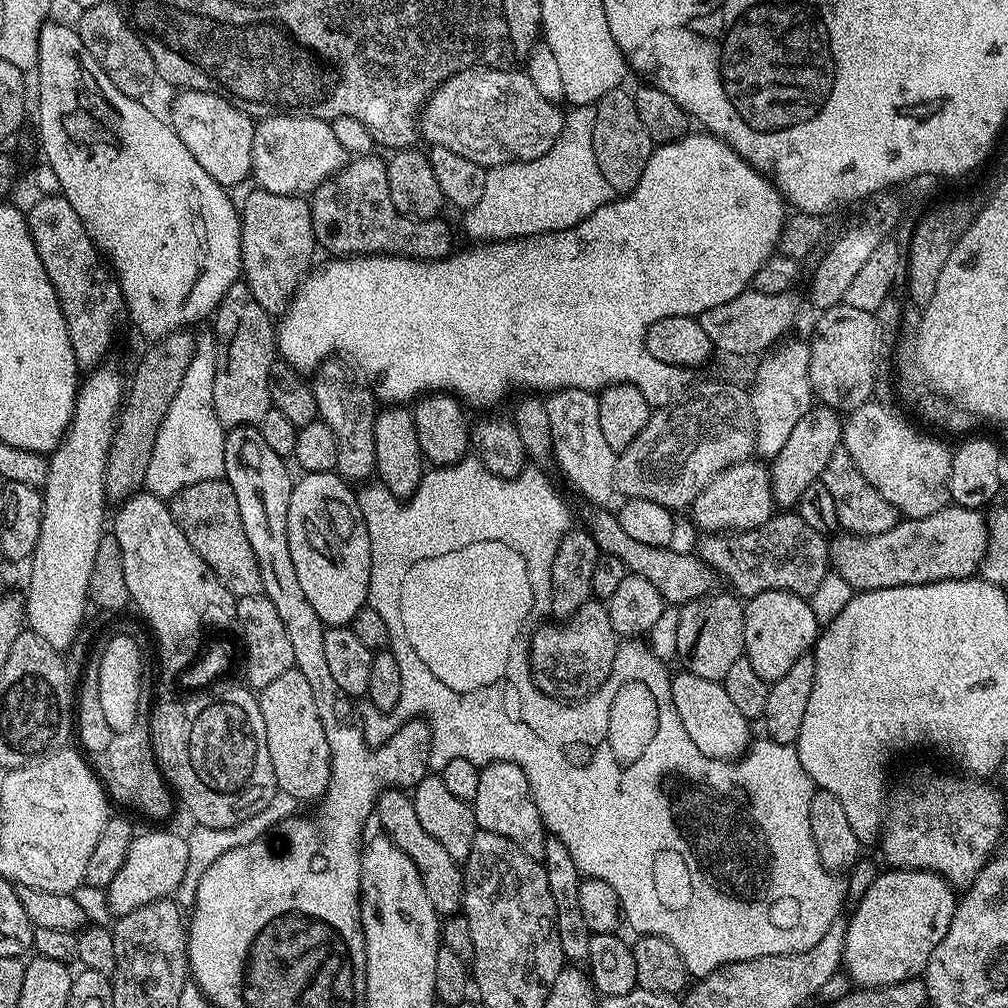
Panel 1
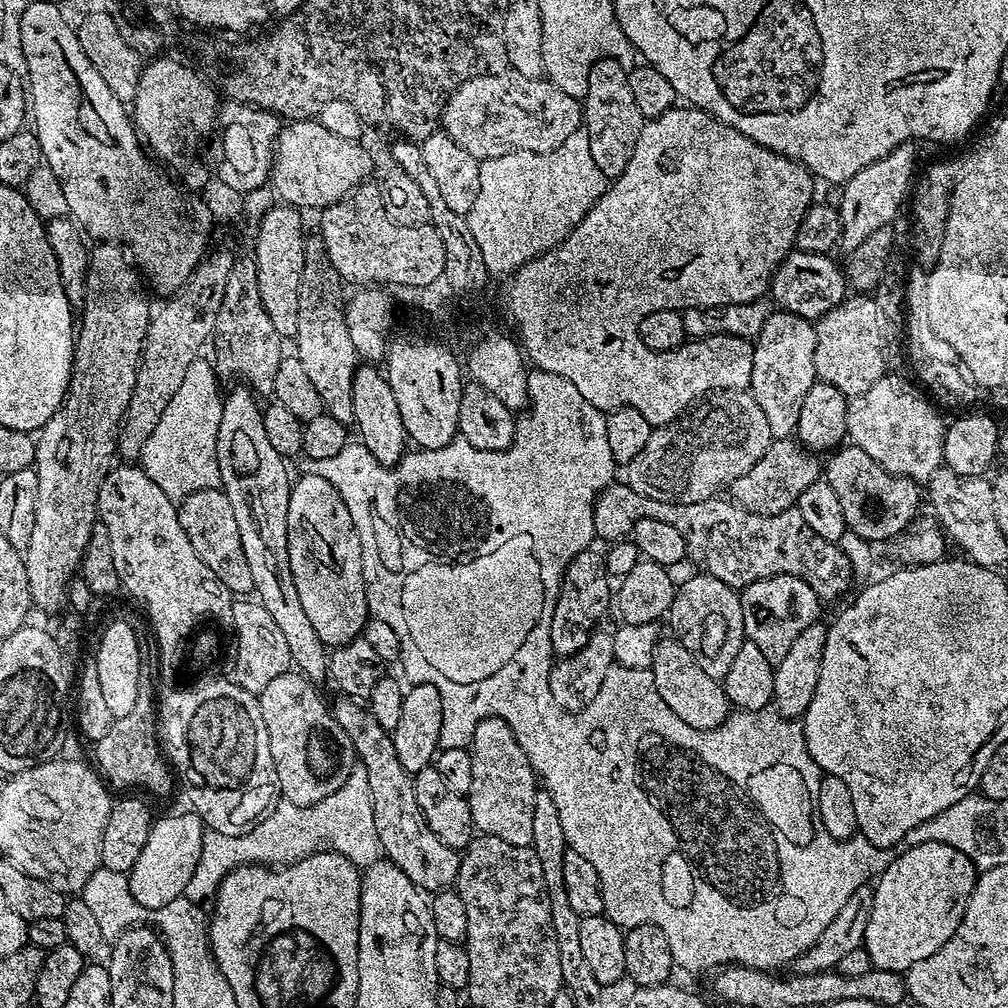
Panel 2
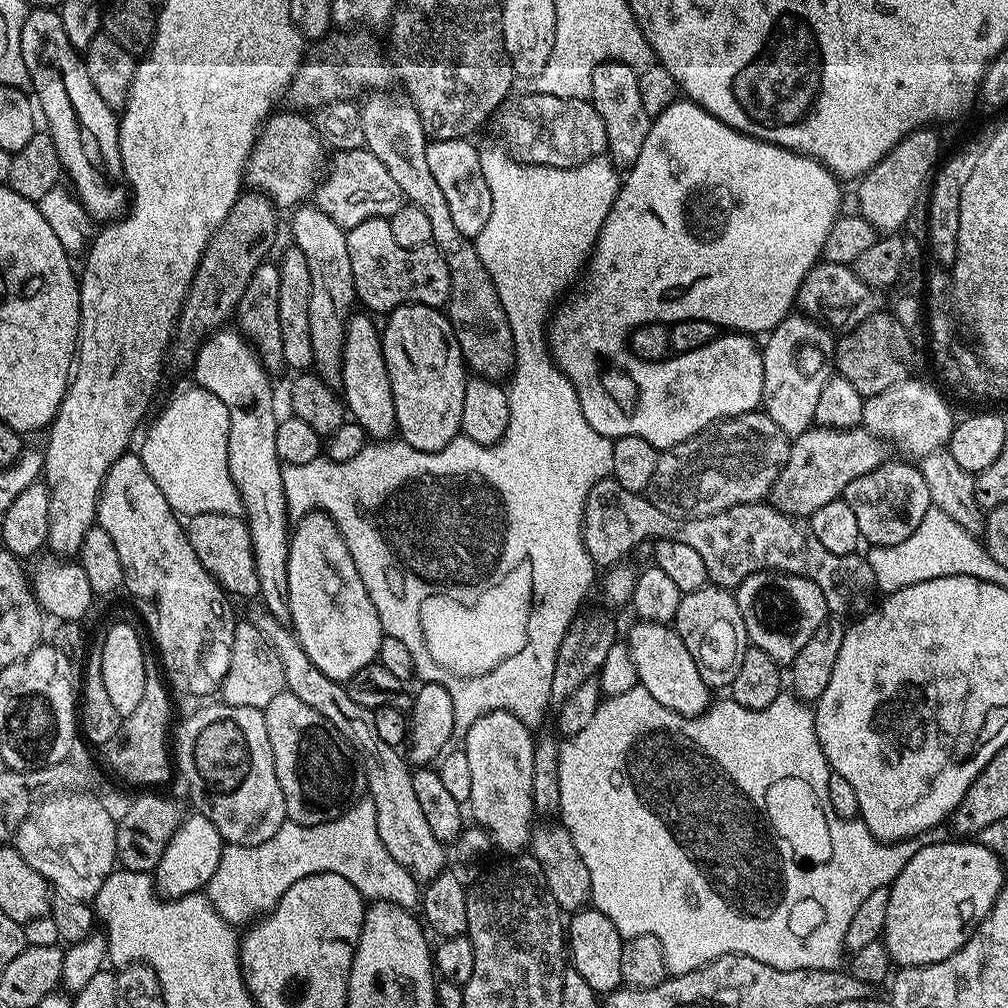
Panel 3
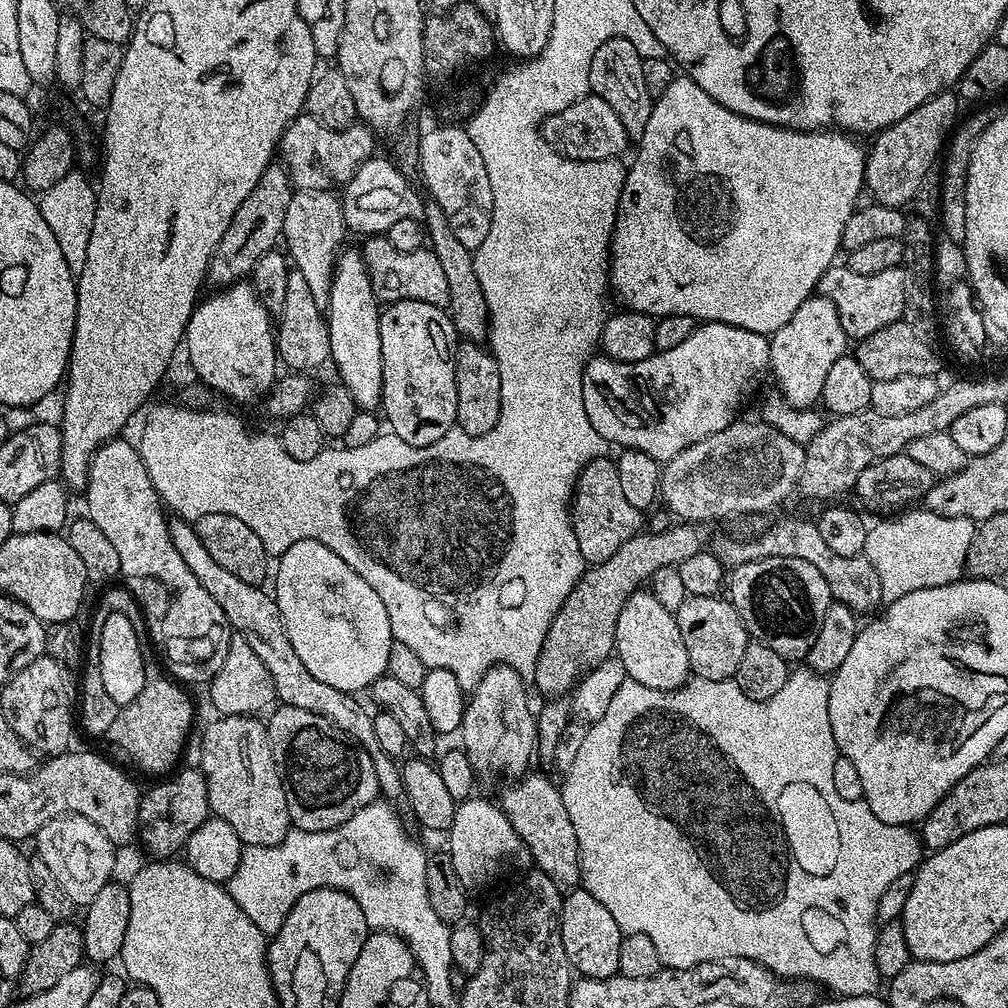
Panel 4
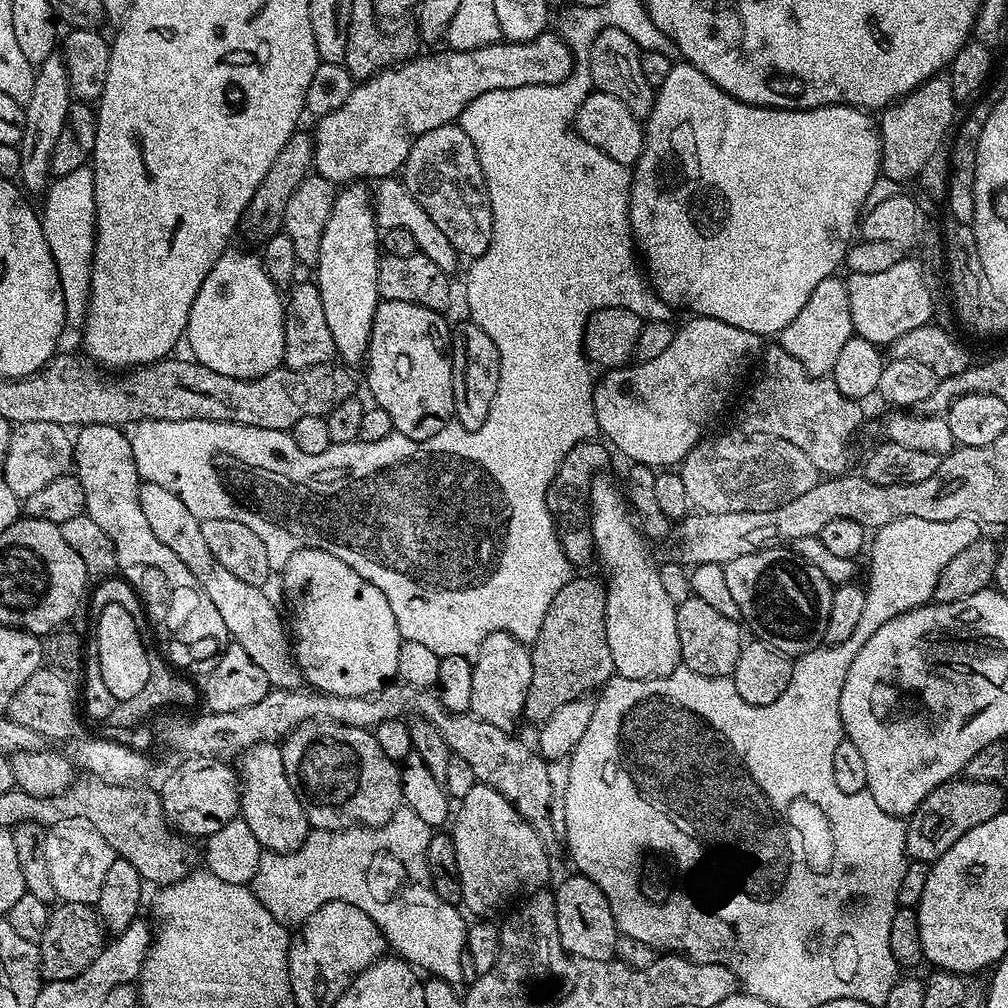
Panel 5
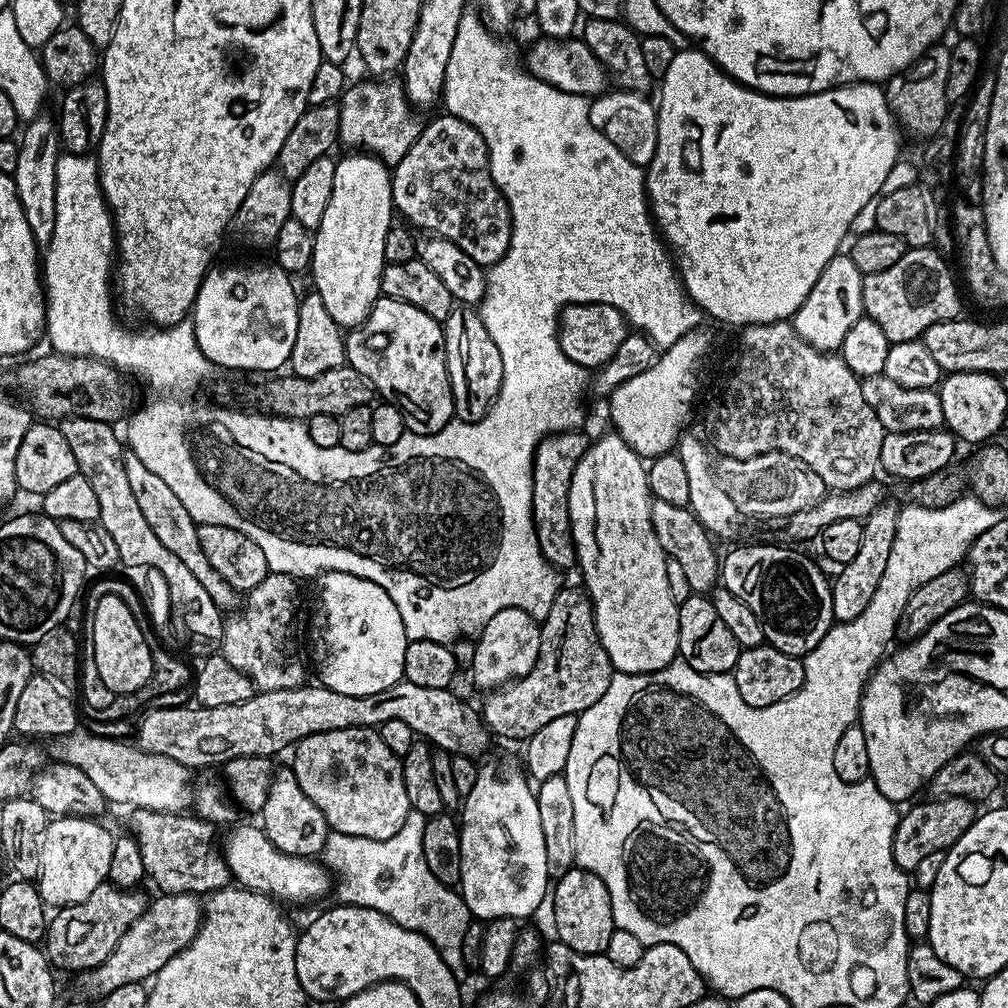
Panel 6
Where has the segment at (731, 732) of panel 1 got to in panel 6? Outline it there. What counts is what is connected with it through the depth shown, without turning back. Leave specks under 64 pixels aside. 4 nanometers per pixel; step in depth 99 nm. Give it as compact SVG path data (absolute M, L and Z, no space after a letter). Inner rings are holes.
M609 434L589 443L586 454L578 462L570 480L568 517L572 541L576 547L576 564L584 575L583 591L587 592L594 610L598 638L610 658L613 669L626 674L650 674L662 670L677 659L678 614L680 605L670 594L670 581L666 579L668 556L654 534L650 522L653 495L648 488L648 469L645 461L621 436Z

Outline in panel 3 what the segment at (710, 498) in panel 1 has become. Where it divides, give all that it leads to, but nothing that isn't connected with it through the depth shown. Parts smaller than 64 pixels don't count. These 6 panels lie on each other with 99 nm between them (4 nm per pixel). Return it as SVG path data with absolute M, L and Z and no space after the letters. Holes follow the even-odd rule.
M824 426L819 429L820 436L816 430L809 430L802 436L797 436L791 441L788 450L788 460L784 468L778 474L770 493L770 504L780 512L792 516L811 517L819 507L826 502L843 497L846 486L854 482L854 478L860 478L870 470L887 464L890 459L889 441L883 440L880 436L874 436L867 428L857 426L855 428L838 428L835 426Z

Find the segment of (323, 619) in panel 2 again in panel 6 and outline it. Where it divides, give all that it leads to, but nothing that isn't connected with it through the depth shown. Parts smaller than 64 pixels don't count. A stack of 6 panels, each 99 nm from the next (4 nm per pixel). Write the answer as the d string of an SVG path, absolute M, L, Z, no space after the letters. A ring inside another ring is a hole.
M322 572L320 583L320 612L324 615L324 629L320 632L320 648L316 652L316 668L320 671L319 683L338 694L378 694L378 690L390 690L390 686L404 679L406 646L409 638L402 626L402 614L394 606L394 598L374 582L366 578L348 576L344 572Z

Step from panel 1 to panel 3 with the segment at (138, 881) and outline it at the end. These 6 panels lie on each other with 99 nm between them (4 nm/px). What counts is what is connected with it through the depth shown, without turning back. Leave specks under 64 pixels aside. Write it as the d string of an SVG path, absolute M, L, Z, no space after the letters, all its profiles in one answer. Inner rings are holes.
M199 814L185 815L154 870L159 891L165 897L175 898L207 889L210 878L214 878L214 870L218 870L218 862L222 862L225 847L226 841L218 834L218 826L214 826L210 818Z

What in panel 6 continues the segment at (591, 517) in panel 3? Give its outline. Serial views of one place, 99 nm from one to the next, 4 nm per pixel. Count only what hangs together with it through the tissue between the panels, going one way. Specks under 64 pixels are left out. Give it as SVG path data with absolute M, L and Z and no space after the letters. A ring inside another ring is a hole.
M584 430L558 432L546 436L532 459L532 521L536 523L536 533L542 554L551 562L553 568L565 570L576 564L576 547L572 541L568 499L570 480L582 454L586 454L590 436Z

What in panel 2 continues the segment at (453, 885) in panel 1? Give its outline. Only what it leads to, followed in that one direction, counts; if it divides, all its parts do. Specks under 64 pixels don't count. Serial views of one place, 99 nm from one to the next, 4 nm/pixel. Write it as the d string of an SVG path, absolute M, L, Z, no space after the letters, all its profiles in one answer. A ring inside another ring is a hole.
M340 698L337 701L336 705L334 703L331 705L330 711L332 717L336 719L336 728L343 733L346 740L348 735L347 743L350 748L352 743L353 748L351 751L353 753L356 751L360 755L359 763L370 782L370 794L374 802L374 830L378 830L378 842L383 855L391 863L396 864L408 878L416 881L416 887L425 893L439 894L451 889L458 878L461 853L457 849L446 846L446 842L442 842L438 834L434 834L434 830L426 826L426 818L422 818L422 810L418 807L418 794L414 794L413 773L404 769L402 762L398 762L392 736L386 730L382 730L382 726L378 726L378 718L374 718L374 714L369 712L363 703L351 698Z

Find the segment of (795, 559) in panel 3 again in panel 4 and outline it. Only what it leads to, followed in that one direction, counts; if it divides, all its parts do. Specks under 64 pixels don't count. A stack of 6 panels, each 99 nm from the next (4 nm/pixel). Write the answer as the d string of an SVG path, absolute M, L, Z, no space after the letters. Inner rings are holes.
M786 518L774 523L762 536L750 542L728 540L724 546L717 547L717 555L728 566L744 564L750 560L762 560L766 557L794 557L810 562L824 578L830 587L831 596L835 603L849 605L853 612L863 614L881 605L881 583L878 570L870 565L862 554L848 556L835 554L830 546L818 533L815 521L800 518Z

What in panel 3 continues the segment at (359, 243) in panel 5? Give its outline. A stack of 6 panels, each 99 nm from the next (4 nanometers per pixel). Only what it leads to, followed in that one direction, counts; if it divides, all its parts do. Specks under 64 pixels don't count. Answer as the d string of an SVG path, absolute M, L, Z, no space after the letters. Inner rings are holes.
M349 315L348 326L344 330L344 361L340 371L342 399L351 419L362 426L365 437L376 442L384 442L397 431L394 394L384 361L382 332L371 320L373 317Z

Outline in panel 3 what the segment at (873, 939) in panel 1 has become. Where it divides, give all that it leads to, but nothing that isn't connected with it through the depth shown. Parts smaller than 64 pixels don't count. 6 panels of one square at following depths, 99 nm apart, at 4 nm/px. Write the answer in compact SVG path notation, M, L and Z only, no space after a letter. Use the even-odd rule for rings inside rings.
M956 838L960 840L948 840L945 844L927 844L921 846L914 854L914 858L910 858L910 862L906 862L906 866L902 866L902 874L898 874L898 878L893 880L890 885L889 906L886 911L885 928L882 935L882 943L886 946L893 965L900 968L921 968L927 964L934 962L942 962L946 958L950 958L950 954L954 954L964 943L976 932L981 922L990 914L990 910L994 906L994 902L1000 896L1001 890L1006 887L1004 880L1004 864L1005 861L993 848L988 848L985 844L973 842L967 844L967 839Z

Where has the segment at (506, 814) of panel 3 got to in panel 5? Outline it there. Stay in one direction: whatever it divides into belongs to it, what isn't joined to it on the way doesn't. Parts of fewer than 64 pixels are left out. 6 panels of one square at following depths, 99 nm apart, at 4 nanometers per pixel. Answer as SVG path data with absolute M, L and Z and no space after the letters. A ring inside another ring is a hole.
M495 632L482 642L479 652L474 657L472 666L472 681L470 682L470 712L479 720L485 720L490 726L498 726L512 730L516 723L521 723L524 715L526 694L530 690L532 677L532 654L529 645L523 644L517 636L508 632Z

